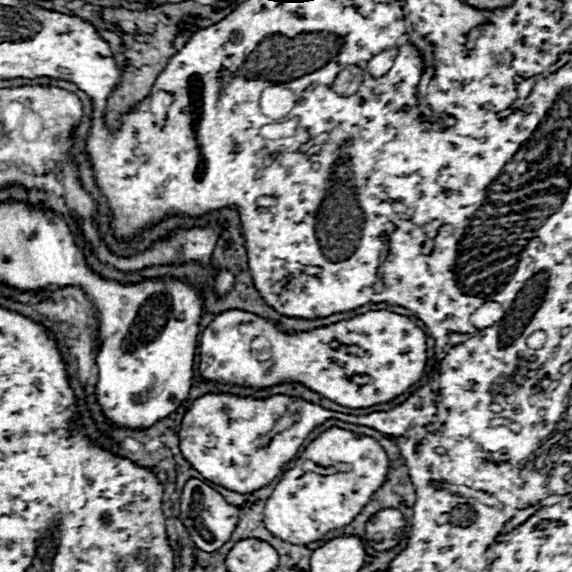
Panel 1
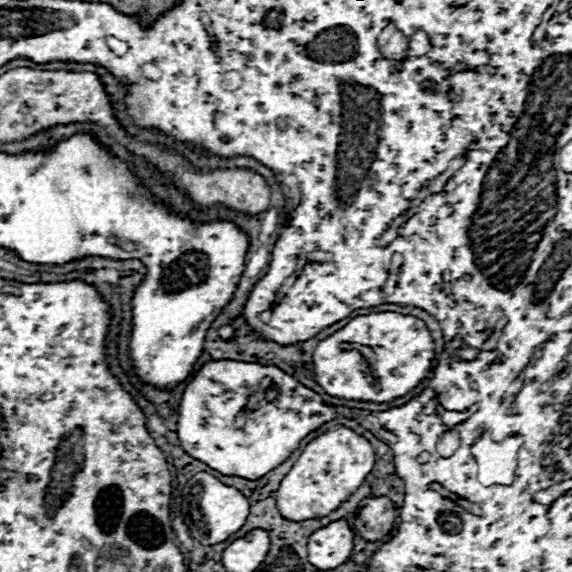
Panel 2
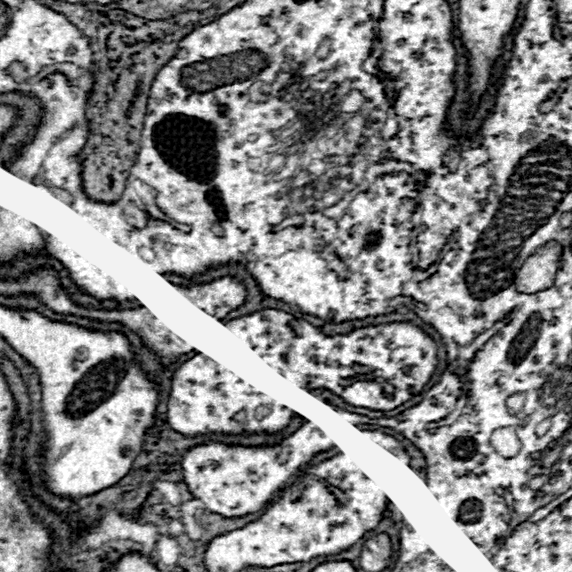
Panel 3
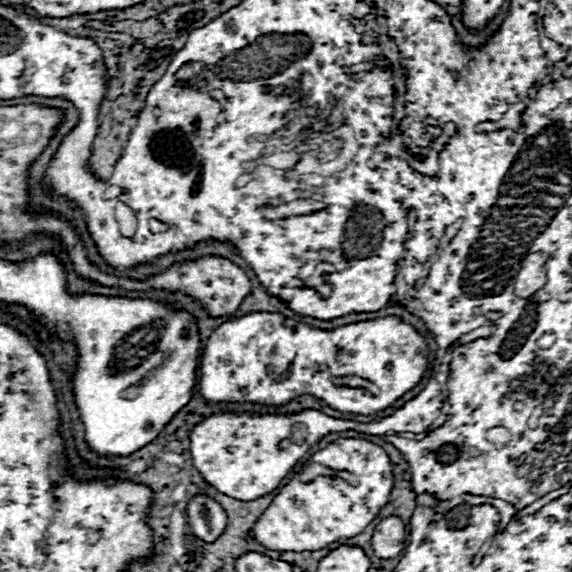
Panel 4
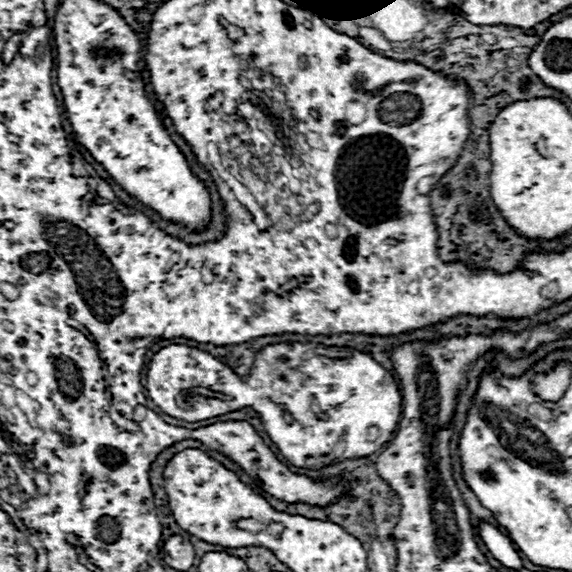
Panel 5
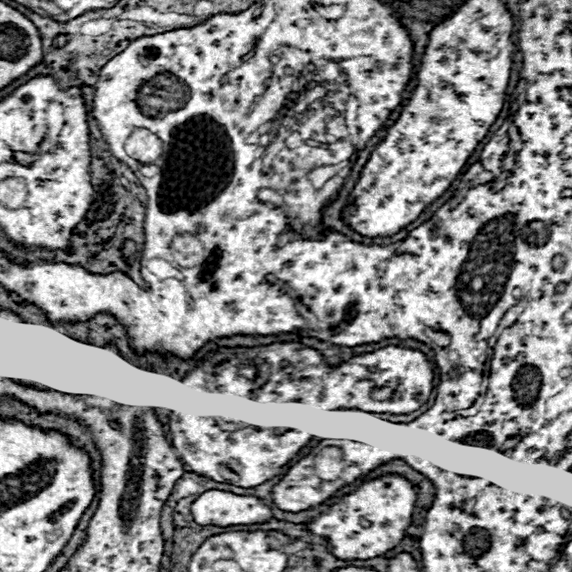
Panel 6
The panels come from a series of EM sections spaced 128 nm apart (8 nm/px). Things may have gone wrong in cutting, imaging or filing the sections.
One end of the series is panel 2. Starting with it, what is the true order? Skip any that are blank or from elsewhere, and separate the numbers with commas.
2, 1, 4, 3, 5, 6

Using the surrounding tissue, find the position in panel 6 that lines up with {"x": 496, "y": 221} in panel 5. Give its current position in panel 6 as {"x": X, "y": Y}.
{"x": 88, "y": 205}

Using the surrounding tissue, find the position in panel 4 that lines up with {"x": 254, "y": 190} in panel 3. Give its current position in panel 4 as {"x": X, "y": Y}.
{"x": 238, "y": 192}

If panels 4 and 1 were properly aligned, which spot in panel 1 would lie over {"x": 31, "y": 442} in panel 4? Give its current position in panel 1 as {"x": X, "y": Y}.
{"x": 37, "y": 444}

